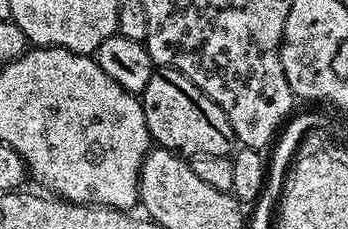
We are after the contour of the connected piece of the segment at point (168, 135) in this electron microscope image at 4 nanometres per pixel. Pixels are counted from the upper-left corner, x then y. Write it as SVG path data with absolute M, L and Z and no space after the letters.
M159 67L148 78L148 86L140 93L144 118L148 122L150 139L159 148L166 148L168 151L175 153L183 158L189 158L196 154L220 154L221 156L230 156L235 151L236 141L234 131L220 106L200 90L184 74L180 74L175 68Z

